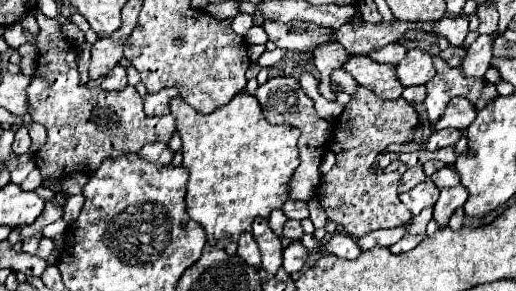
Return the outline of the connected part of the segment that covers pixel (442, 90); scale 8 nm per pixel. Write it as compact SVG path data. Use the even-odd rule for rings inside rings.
M439 55L433 57L433 65L435 65L435 77L425 85L427 89L427 97L425 97L425 107L427 107L427 115L429 121L435 123L435 119L439 119L439 115L443 113L443 107L457 95L467 97L471 103L475 103L485 87L483 79L473 79L473 77L465 77L461 67L451 67L449 63L445 63Z

